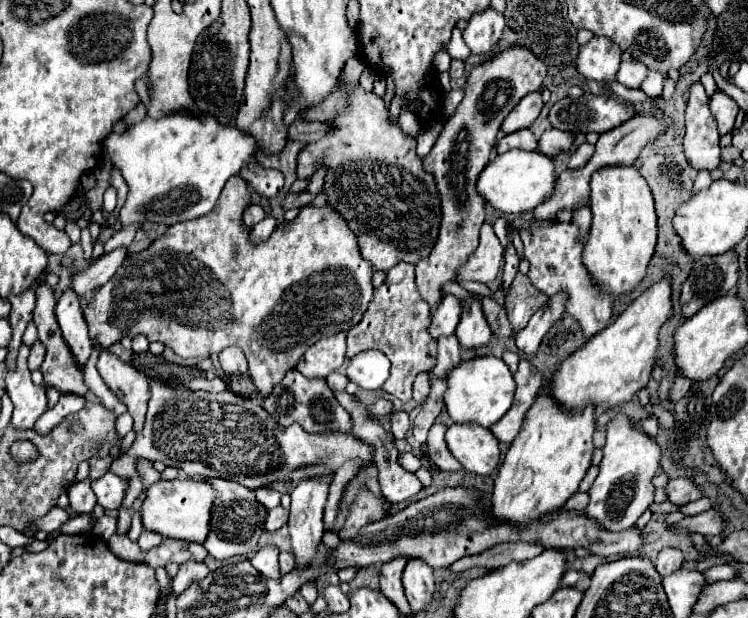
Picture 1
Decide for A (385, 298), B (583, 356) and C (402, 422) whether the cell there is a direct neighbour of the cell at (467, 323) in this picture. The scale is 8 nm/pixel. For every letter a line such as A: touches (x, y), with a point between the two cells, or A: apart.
A: apart
B: apart
C: apart

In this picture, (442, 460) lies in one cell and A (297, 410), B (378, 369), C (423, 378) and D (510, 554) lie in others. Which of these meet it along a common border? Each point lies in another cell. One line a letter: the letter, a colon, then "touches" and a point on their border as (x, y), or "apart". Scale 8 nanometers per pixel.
A: apart
B: apart
C: apart
D: apart

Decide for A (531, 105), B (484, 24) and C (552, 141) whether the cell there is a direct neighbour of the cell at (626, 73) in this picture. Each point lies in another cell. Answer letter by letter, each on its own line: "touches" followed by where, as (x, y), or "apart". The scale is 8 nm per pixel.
A: apart
B: apart
C: apart

